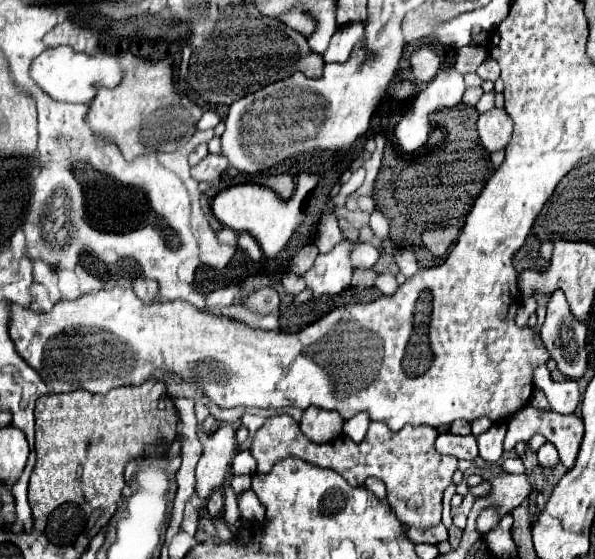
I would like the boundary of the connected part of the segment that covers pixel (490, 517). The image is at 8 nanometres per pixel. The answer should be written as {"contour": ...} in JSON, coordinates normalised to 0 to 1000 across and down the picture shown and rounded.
{"contour":[[[832,909],[812,912],[808,923],[805,923],[805,930],[802,930],[802,941],[805,941],[805,948],[808,948],[812,959],[815,959],[825,945],[832,945],[835,937],[839,937],[839,927],[835,927],[835,919],[832,919]]]}

